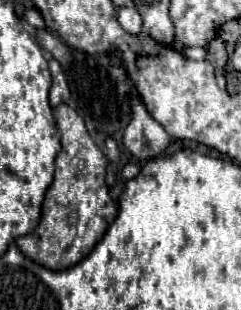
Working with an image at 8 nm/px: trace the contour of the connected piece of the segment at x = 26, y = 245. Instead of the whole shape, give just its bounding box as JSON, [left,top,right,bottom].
[16,104,116,270]

